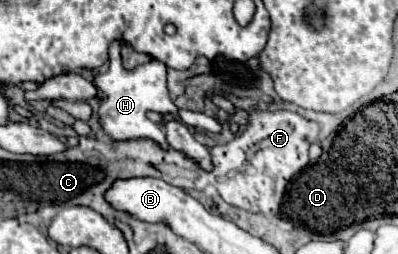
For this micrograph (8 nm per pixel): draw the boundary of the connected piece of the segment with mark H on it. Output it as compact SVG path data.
M114 41L110 45L110 69L108 73L96 75L96 85L100 89L100 93L104 95L104 101L100 105L100 125L104 127L104 131L116 139L116 141L130 141L130 139L149 139L165 137L164 131L159 128L158 124L148 119L146 114L150 111L148 103L156 103L152 105L154 111L160 113L170 113L172 111L172 101L166 93L166 65L162 65L162 61L158 59L150 59L146 65L140 65L132 71L124 69L121 61L122 43Z

